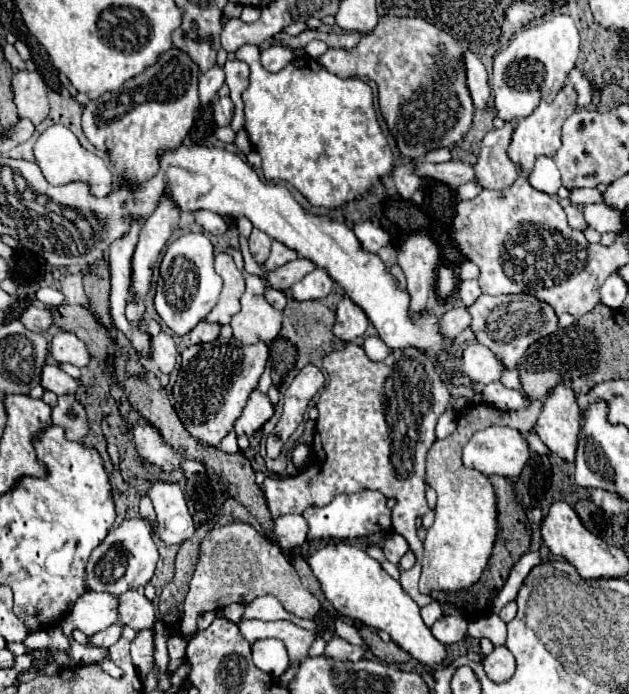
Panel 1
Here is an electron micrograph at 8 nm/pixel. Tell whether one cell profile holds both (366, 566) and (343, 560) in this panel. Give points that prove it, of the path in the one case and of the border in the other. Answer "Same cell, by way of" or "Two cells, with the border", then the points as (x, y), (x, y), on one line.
Same cell, by way of (355, 562)

